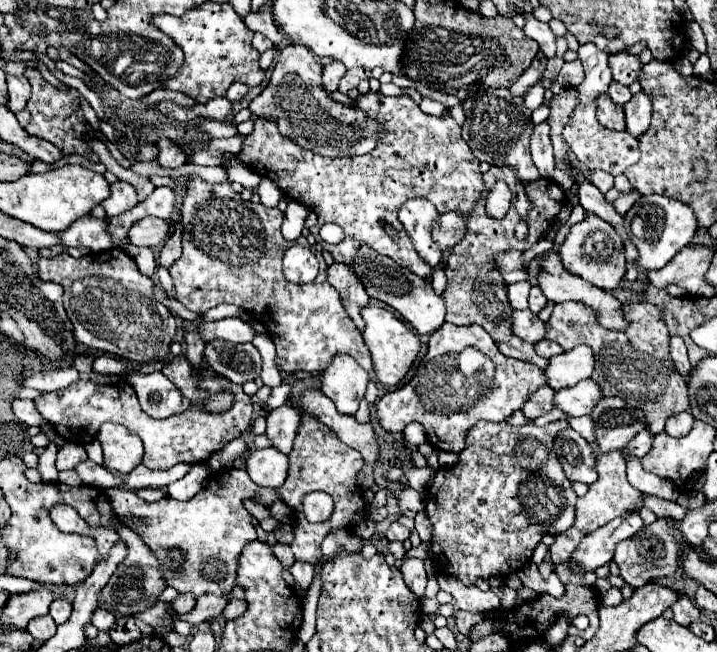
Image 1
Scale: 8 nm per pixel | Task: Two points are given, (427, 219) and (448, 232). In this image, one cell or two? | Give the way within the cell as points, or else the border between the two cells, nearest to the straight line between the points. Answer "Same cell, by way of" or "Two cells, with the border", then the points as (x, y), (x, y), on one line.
Two cells, with the border (440, 214), (439, 226), (433, 229), (432, 234), (433, 239), (437, 241), (444, 251)

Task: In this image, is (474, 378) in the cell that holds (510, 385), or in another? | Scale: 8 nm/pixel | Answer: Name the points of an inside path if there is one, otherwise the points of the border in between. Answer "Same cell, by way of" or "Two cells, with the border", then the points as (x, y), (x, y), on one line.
Same cell, by way of (497, 382)

